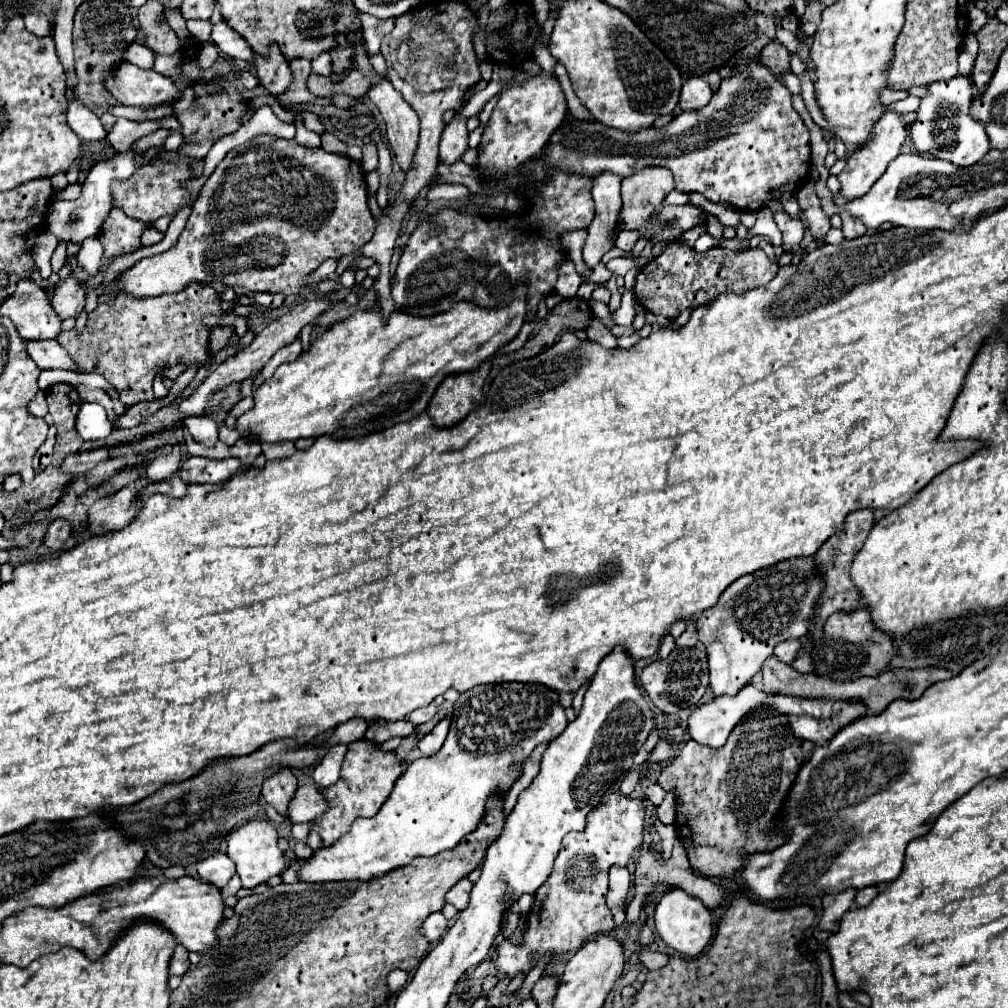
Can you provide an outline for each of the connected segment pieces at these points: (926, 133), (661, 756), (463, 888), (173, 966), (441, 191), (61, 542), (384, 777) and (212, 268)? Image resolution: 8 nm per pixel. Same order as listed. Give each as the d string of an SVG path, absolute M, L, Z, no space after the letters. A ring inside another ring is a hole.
M970 73L928 85L928 93L920 99L916 119L910 125L910 137L918 153L930 153L932 157L946 159L958 167L970 167L990 151L990 141L984 125L970 117L970 101L974 101L972 85L974 83Z
M662 739L662 741L658 741L658 745L654 747L654 751L650 753L650 759L648 759L648 761L664 761L664 759L670 759L672 753L674 753L674 751L672 751L670 741Z
M462 879L462 881L458 881L458 883L446 893L446 901L452 903L458 911L462 911L462 909L468 907L468 901L470 901L470 889L472 889L470 879Z
M178 945L178 947L174 949L172 959L170 959L170 975L184 975L186 969L188 969L188 965L190 965L190 961L188 961L188 951L186 951L182 945Z
M436 185L428 191L426 199L434 201L434 199L468 199L470 193L464 185Z
M56 519L54 523L50 523L48 527L48 533L46 533L46 547L50 549L50 553L56 553L56 551L62 551L68 537L72 535L72 529L70 529L70 523L64 521L64 519Z
M360 739L360 741L350 743L348 747L350 749L348 749L346 759L342 763L342 775L340 775L338 783L334 783L332 787L322 791L328 805L330 805L330 809L322 817L318 817L314 821L312 833L306 839L306 843L314 851L334 845L342 835L348 833L354 819L358 819L358 817L374 817L380 811L380 807L384 805L384 801L388 799L396 779L404 773L404 765L396 759L396 755L382 751L372 741Z
M260 135L252 141L246 141L244 145L238 145L234 147L224 159L222 163L216 167L216 171L208 177L208 181L204 183L202 191L200 191L200 197L198 201L194 203L194 209L192 209L192 215L186 223L186 229L182 231L182 235L178 237L178 243L168 249L166 253L160 253L160 255L154 255L154 257L148 257L148 259L142 259L140 263L136 263L132 269L120 273L120 277L116 279L118 285L120 285L120 291L122 293L128 293L128 295L134 295L134 297L156 297L156 295L162 295L162 293L178 293L180 289L184 289L190 281L198 281L198 283L214 283L214 285L228 285L236 291L264 291L264 293L284 293L284 295L298 295L302 291L302 287L306 285L306 277L316 271L326 259L330 257L342 257L342 255L348 255L348 253L356 253L362 249L362 245L366 245L370 241L370 237L374 235L374 229L376 229L376 223L374 223L374 217L370 213L370 207L368 207L368 191L366 191L366 181L364 181L364 173L362 173L362 167L360 163L348 159L348 157L342 157L342 155L334 155L334 153L326 153L324 149L310 149L310 147L302 147L294 141L286 141L286 139L280 139L280 137L270 137L270 135ZM294 161L300 165L302 173L304 169L312 173L310 179L304 179L300 175L294 173ZM242 197L256 197L256 201L248 203L244 209L242 209Z

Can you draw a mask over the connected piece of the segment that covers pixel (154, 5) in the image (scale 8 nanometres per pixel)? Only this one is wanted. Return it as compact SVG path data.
M148 1L146 5L142 5L140 13L138 13L138 21L144 31L146 45L156 55L172 55L182 47L180 39L166 23L164 5L160 1Z

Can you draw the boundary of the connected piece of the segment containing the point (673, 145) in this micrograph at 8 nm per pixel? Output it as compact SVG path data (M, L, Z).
M754 59L736 67L736 75L722 81L720 91L704 109L678 113L660 129L648 127L634 133L612 129L602 123L568 119L564 127L554 131L540 157L544 157L544 163L550 165L550 171L562 169L566 173L582 173L588 177L596 177L596 173L600 175L604 171L630 177L630 173L638 173L638 169L666 167L672 171L678 191L698 191L712 203L732 205L742 211L762 209L768 199L780 199L782 193L804 183L810 169L810 133L800 115L794 111L792 93L782 85L782 81L778 81Z

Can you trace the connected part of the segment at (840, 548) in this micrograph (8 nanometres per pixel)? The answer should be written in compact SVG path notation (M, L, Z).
M862 509L862 511L854 511L848 515L846 519L846 529L832 535L822 547L820 551L814 555L816 557L816 567L818 571L822 573L824 581L826 581L826 589L822 593L822 599L820 599L820 607L816 611L816 617L812 621L812 627L810 627L810 635L812 639L818 639L822 635L822 625L826 623L826 619L836 613L836 611L856 611L860 609L860 593L854 585L854 581L850 579L850 565L856 557L856 553L862 549L870 529L874 527L874 511L870 509Z

